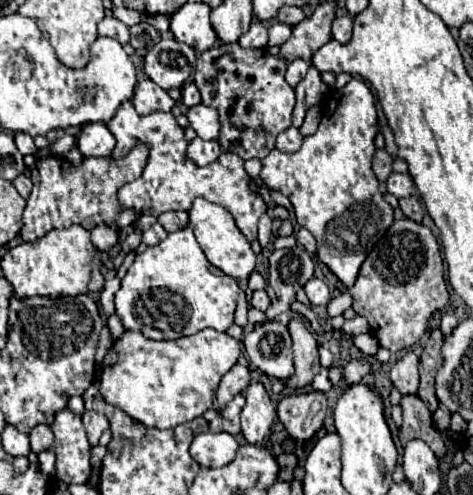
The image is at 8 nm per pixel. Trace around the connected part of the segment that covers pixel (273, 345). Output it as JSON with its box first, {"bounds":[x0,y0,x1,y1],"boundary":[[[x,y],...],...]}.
{"bounds":[244,321,294,381],"boundary":[[[278,321],[256,325],[254,331],[244,337],[244,351],[268,377],[286,381],[294,373],[290,333]]]}

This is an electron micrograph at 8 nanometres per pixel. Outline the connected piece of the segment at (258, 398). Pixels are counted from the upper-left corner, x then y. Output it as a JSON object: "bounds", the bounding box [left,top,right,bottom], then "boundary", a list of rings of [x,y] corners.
{"bounds":[242,383,276,445],"boundary":[[[250,383],[244,397],[246,407],[242,409],[242,435],[248,443],[260,445],[270,435],[276,409],[272,407],[270,395],[262,383]]]}

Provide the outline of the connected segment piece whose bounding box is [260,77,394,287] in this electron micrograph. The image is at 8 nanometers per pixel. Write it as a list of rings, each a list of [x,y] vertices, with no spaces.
[[[354,77],[350,79],[342,89],[330,89],[322,103],[322,121],[318,125],[318,131],[310,137],[304,137],[302,147],[296,153],[282,153],[272,149],[262,159],[262,181],[280,193],[284,193],[296,211],[296,221],[306,227],[318,241],[318,259],[328,265],[328,269],[346,285],[352,287],[362,261],[374,247],[374,243],[386,233],[386,229],[392,225],[392,207],[384,201],[378,179],[370,167],[372,155],[376,151],[374,137],[378,135],[378,113],[376,103],[370,87]]]

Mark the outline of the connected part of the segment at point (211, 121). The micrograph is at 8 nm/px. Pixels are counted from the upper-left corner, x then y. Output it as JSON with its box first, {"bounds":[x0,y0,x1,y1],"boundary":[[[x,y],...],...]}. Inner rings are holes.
{"bounds":[186,103,220,141],"boundary":[[[200,103],[200,105],[194,105],[194,107],[186,109],[186,119],[200,139],[210,141],[210,139],[218,137],[220,121],[218,121],[216,109],[210,109],[210,107]]]}

